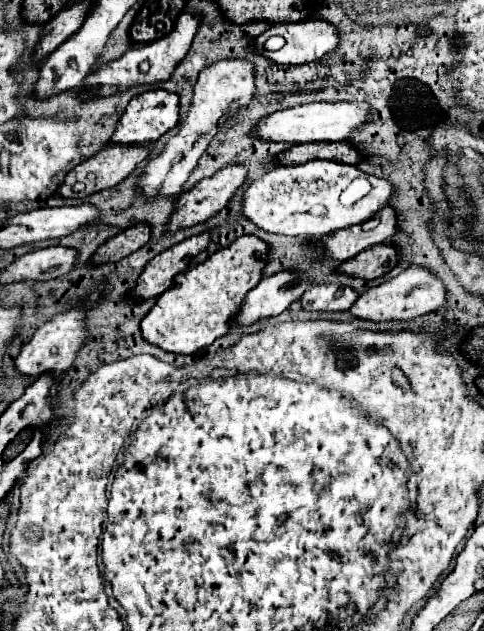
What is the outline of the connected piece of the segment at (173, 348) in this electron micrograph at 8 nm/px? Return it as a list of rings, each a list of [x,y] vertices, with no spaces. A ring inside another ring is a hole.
[[[257,236],[237,238],[229,248],[211,254],[203,264],[187,268],[175,278],[175,284],[165,290],[139,328],[149,344],[173,354],[193,354],[211,346],[217,338],[229,332],[231,318],[251,288],[261,280],[263,260],[267,260],[267,244]]]

